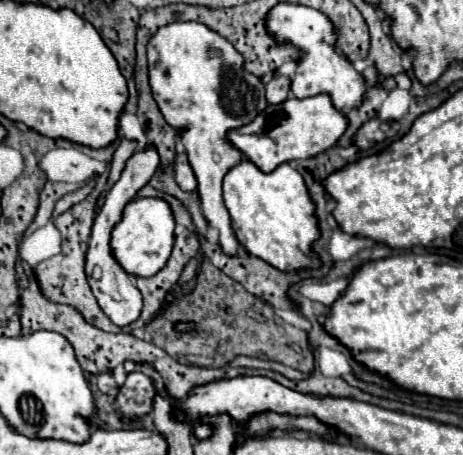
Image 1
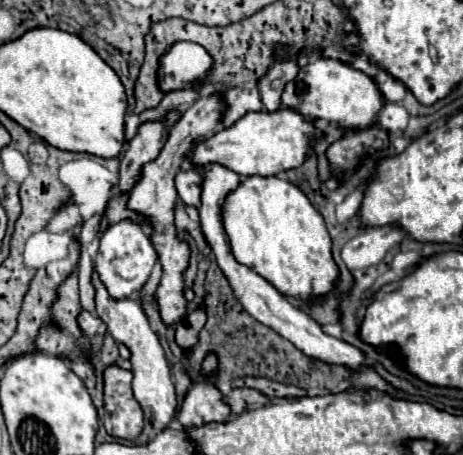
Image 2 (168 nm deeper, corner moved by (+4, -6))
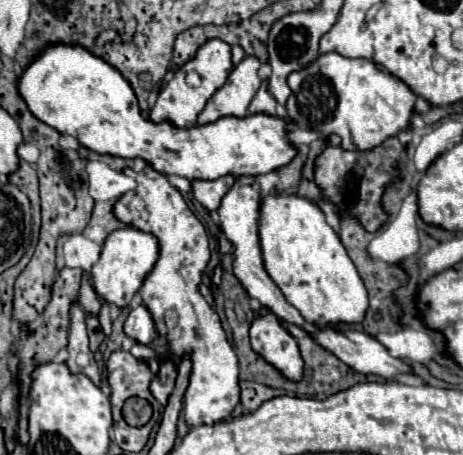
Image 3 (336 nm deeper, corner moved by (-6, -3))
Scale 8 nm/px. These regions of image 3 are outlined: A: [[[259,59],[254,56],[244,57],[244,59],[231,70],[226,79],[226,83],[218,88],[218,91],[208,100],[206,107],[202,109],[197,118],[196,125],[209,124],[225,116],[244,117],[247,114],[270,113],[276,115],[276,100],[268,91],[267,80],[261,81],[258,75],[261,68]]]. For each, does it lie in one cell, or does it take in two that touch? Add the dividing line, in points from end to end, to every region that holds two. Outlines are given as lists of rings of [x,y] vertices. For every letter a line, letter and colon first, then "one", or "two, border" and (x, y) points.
A: two, border (261, 81), (259, 88), (249, 102), (248, 113)

